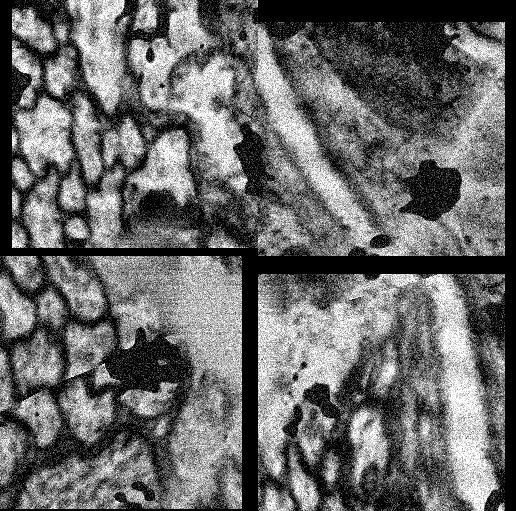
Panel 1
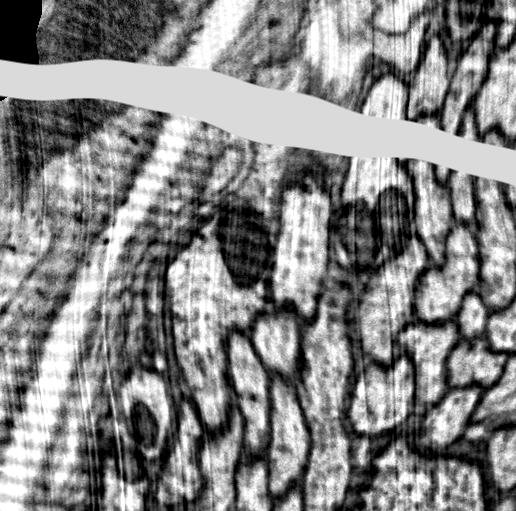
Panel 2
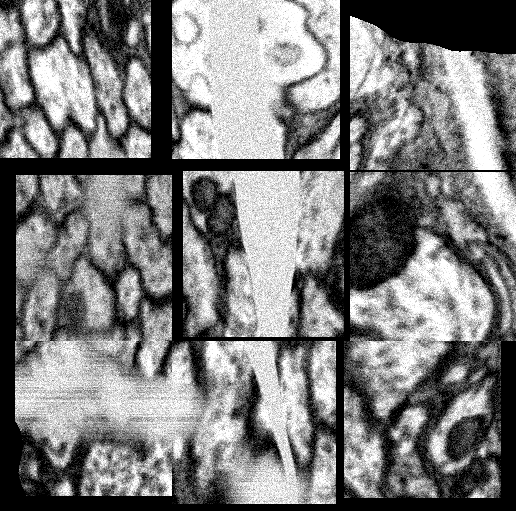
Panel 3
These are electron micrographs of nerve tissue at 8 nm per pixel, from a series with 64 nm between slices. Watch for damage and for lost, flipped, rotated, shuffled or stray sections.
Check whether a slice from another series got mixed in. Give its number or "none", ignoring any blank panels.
none

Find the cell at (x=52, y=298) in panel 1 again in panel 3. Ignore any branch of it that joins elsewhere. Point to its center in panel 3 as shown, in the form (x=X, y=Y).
(x=129, y=292)

